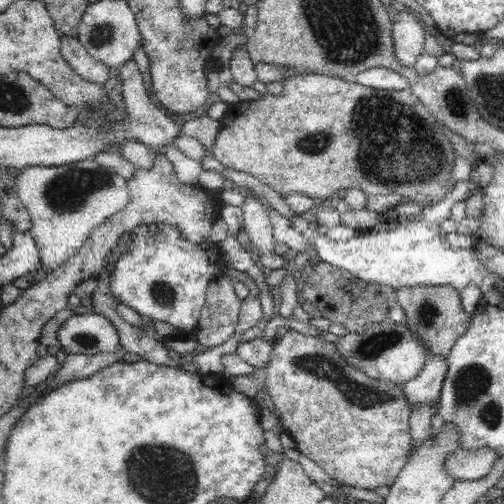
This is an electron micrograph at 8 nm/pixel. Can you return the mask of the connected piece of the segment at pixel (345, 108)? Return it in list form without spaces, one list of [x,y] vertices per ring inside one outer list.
[[[312,73],[301,77],[290,77],[282,83],[283,91],[277,97],[266,93],[260,101],[242,101],[239,104],[227,106],[225,114],[220,119],[221,126],[224,128],[220,130],[220,134],[212,146],[212,157],[221,164],[221,168],[226,167],[230,170],[248,172],[250,176],[258,178],[262,184],[270,186],[282,197],[291,192],[298,192],[313,198],[315,201],[325,200],[341,188],[358,188],[364,192],[366,198],[398,194],[401,198],[398,204],[411,203],[418,208],[419,206],[438,203],[442,198],[446,198],[446,194],[449,193],[448,190],[453,188],[450,175],[455,173],[453,168],[457,154],[450,139],[448,139],[448,132],[438,124],[429,109],[422,104],[422,101],[412,94],[410,86],[401,91],[368,89],[356,82]]]

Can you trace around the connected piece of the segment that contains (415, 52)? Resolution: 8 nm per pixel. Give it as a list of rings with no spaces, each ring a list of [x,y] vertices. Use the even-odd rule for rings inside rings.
[[[413,10],[398,11],[392,18],[391,29],[396,59],[406,67],[413,67],[425,52],[424,22]]]

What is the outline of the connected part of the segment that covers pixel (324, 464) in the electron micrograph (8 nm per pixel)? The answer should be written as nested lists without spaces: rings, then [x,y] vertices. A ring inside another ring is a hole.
[[[286,327],[285,334],[273,342],[268,360],[264,367],[253,366],[252,372],[235,377],[227,377],[225,380],[231,383],[232,388],[236,392],[243,393],[252,398],[258,393],[263,393],[263,396],[268,394],[273,402],[274,410],[282,417],[284,428],[286,428],[286,432],[295,443],[295,448],[304,454],[304,456],[310,458],[310,460],[314,460],[318,466],[322,467],[322,470],[326,474],[329,474],[332,479],[336,479],[336,481],[342,485],[373,491],[376,491],[376,488],[380,486],[392,488],[396,480],[400,478],[400,473],[405,469],[408,460],[410,460],[409,454],[412,451],[412,437],[410,437],[409,433],[409,418],[411,412],[409,401],[407,401],[405,397],[404,385],[395,385],[389,381],[374,380],[366,376],[365,373],[361,373],[358,369],[355,369],[353,365],[350,365],[348,361],[342,359],[340,353],[337,352],[336,345],[331,342],[322,341],[315,336],[303,335],[291,327]]]

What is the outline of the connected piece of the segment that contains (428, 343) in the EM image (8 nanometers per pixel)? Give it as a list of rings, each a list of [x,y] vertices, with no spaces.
[[[418,285],[412,289],[400,289],[396,292],[396,304],[402,308],[405,316],[404,325],[412,335],[424,341],[427,358],[434,355],[448,357],[458,336],[462,336],[470,325],[470,316],[464,313],[460,303],[460,295],[450,287],[432,287]]]

